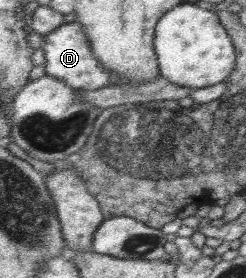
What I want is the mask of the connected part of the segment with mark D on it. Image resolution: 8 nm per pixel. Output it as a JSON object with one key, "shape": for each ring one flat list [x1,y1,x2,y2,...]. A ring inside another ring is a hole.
{"shape":[[68,19,60,27,50,31,45,36,44,57,46,58,44,71,45,75,50,77,58,77,58,81,64,81,66,85,70,85,76,90,95,90,116,85,116,75,108,73,94,57,90,43,86,39,86,33,82,29,82,25,75,20]]}

